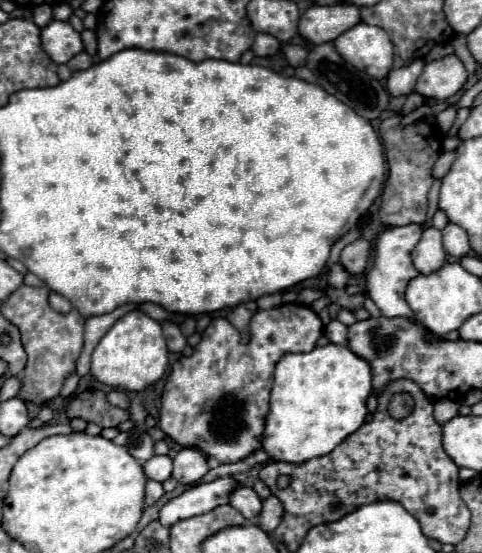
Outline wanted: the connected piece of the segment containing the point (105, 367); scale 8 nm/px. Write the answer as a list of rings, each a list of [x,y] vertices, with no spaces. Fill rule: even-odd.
[[[135,309],[121,317],[97,343],[91,359],[91,375],[113,389],[143,391],[165,375],[167,361],[169,349],[161,331],[161,323]]]

